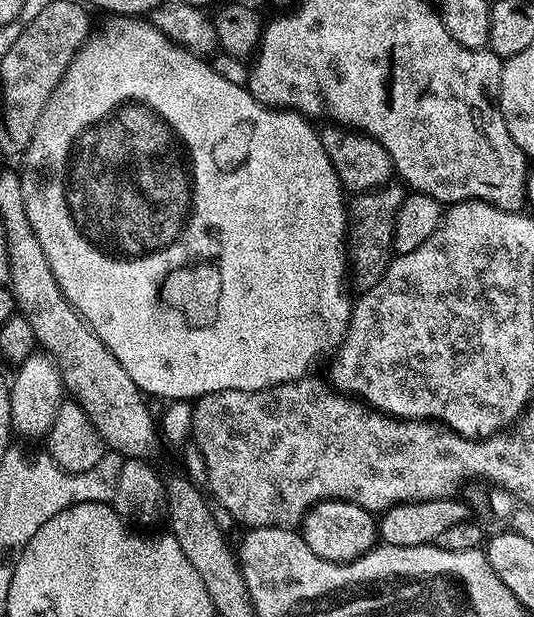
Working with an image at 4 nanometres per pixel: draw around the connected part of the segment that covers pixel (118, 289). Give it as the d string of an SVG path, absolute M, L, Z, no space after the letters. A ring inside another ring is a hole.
M110 16L107 19L107 22L99 30L97 27L83 42L81 48L74 53L70 67L64 72L58 87L46 101L46 107L36 124L34 135L30 137L26 152L20 158L24 208L28 212L32 232L36 232L36 240L40 240L40 248L44 248L44 256L48 256L48 264L52 268L52 276L56 276L56 284L60 284L64 297L86 319L86 325L93 330L95 336L110 349L112 356L116 356L116 360L120 360L124 372L132 376L132 380L143 395L155 394L158 398L166 398L165 400L197 400L206 394L215 394L221 390L267 390L285 382L295 382L298 378L307 377L309 370L306 369L309 368L310 361L321 350L328 349L333 338L334 341L341 339L344 333L344 315L348 310L348 302L346 306L346 298L342 295L341 286L342 274L344 278L348 270L348 247L345 243L348 202L344 197L342 181L336 176L336 168L332 168L332 160L328 160L328 152L324 152L321 133L317 129L314 131L310 127L313 125L303 115L263 106L251 96L246 86L237 86L231 84L229 80L223 80L205 57L177 46L172 40L168 40L168 36L164 36L156 27L150 25L149 21L138 16Z

